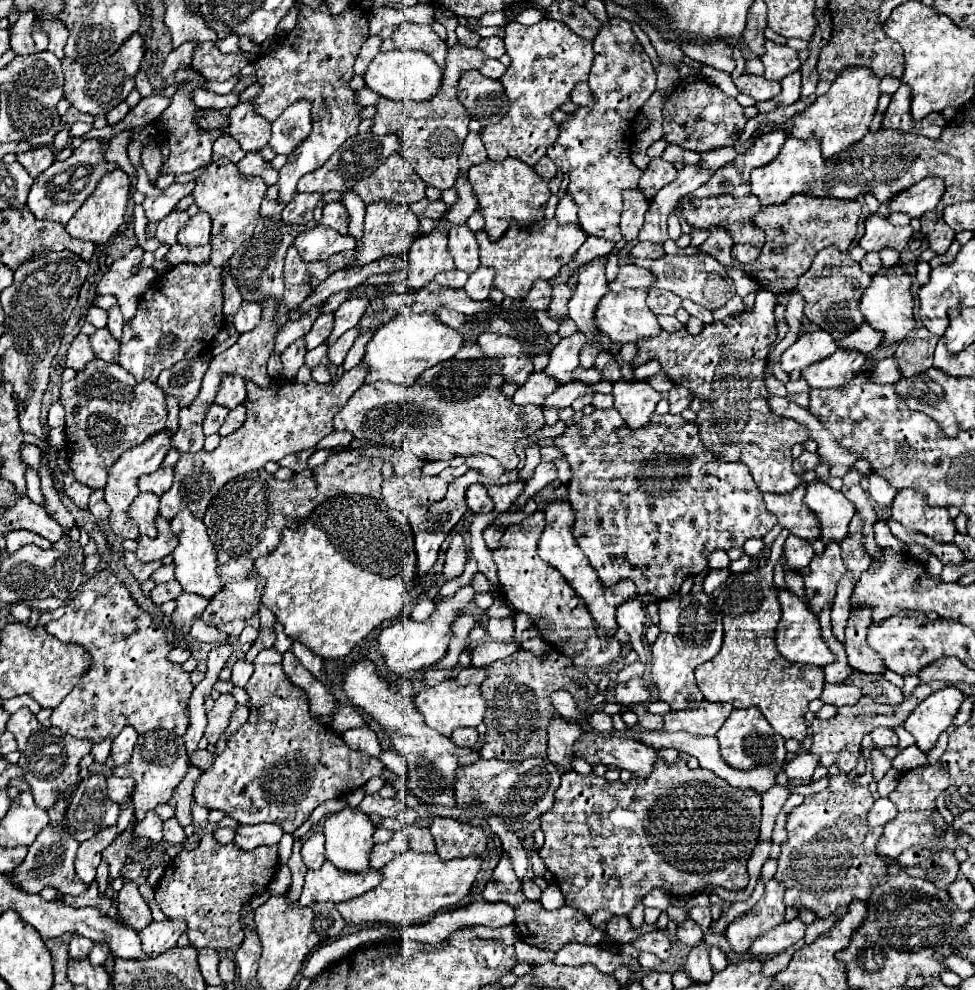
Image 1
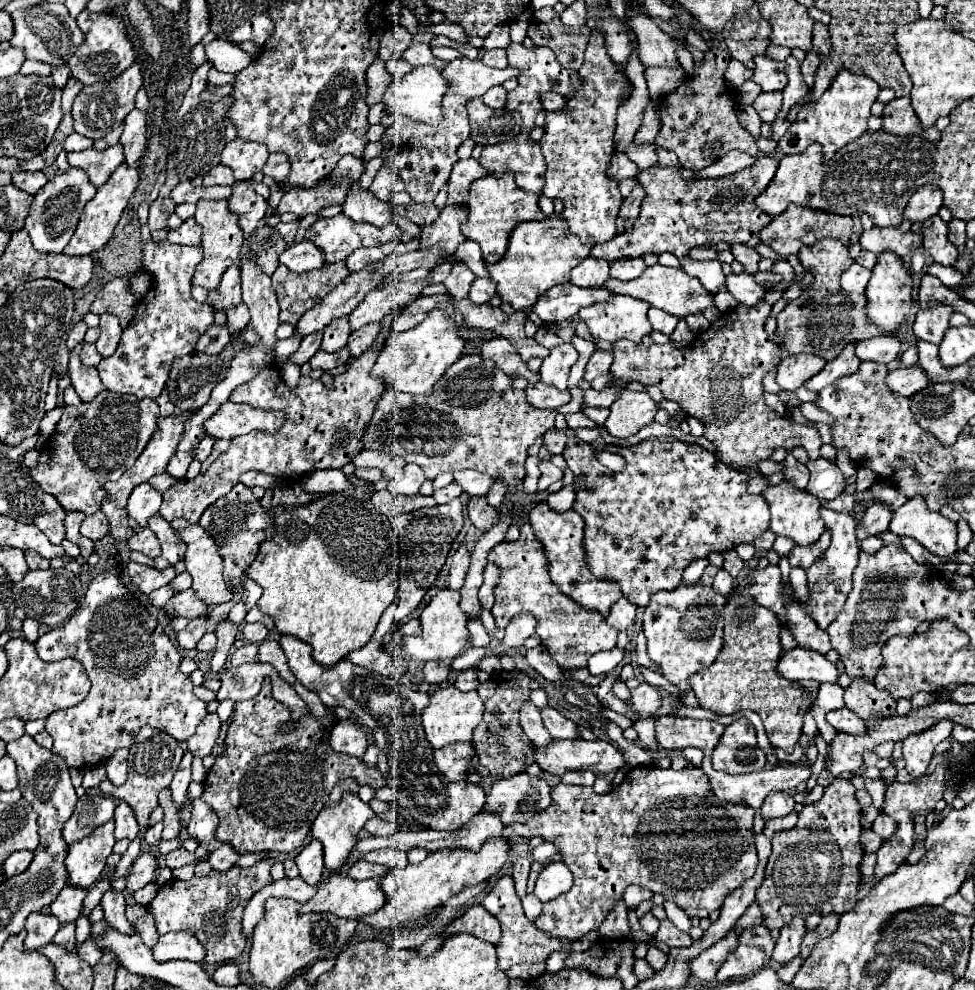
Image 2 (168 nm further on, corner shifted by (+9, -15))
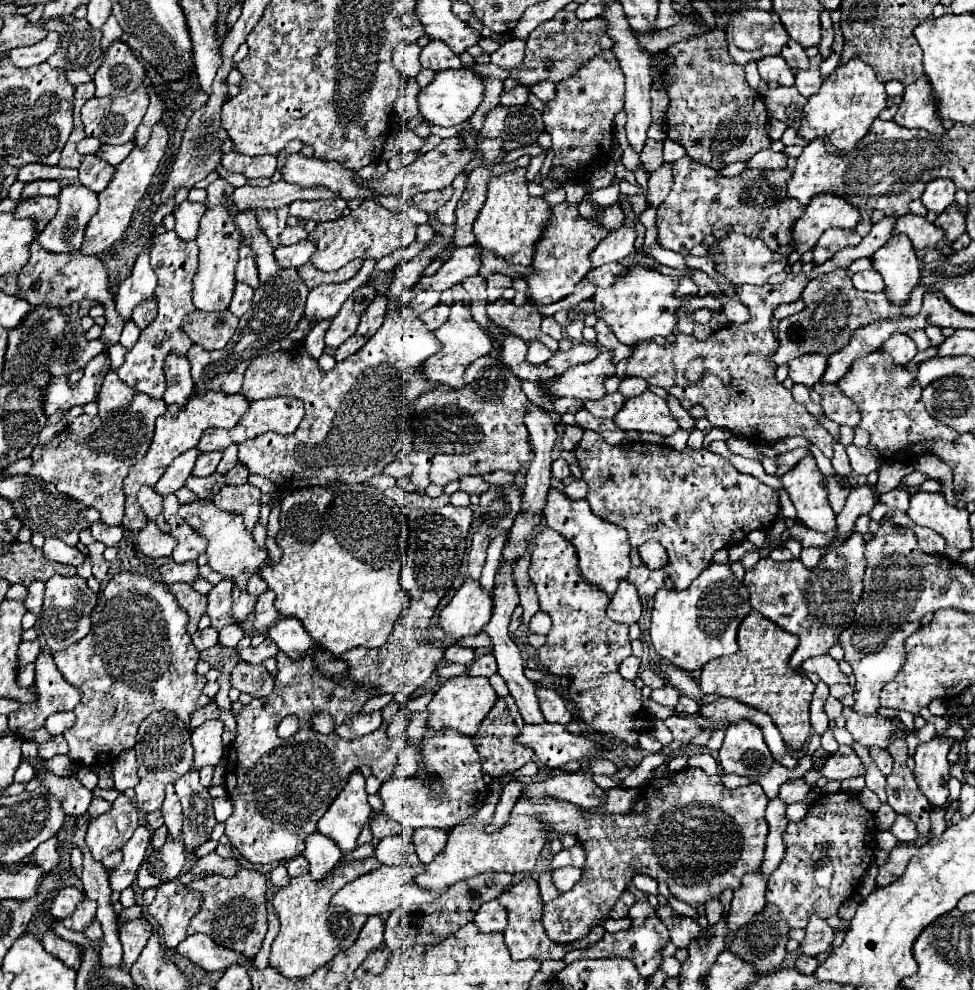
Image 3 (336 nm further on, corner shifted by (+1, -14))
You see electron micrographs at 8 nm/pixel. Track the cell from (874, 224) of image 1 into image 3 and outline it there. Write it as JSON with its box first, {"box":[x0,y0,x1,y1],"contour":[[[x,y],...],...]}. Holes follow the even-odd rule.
{"box":[894,214,944,250],"contour":[[[916,214],[900,216],[898,222],[896,222],[896,228],[894,228],[894,234],[910,236],[916,250],[934,248],[944,238],[942,228],[930,224],[924,216],[916,216]]]}

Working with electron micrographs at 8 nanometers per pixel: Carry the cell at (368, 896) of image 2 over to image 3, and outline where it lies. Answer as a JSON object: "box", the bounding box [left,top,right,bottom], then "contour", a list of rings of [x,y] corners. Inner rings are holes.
{"box":[332,866,440,914],"contour":[[[380,866],[374,872],[368,872],[364,876],[358,876],[356,880],[348,882],[346,886],[342,886],[334,896],[332,896],[332,904],[334,906],[344,906],[348,912],[352,914],[390,914],[392,910],[396,910],[398,906],[412,906],[412,904],[426,904],[436,900],[440,894],[438,892],[430,892],[424,890],[416,884],[414,876],[424,872],[424,866]]]}

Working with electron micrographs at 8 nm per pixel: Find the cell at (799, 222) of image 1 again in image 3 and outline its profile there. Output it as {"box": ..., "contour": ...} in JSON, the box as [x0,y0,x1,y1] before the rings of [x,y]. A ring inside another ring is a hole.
{"box":[794,192,860,254],"contour":[[[826,192],[816,196],[806,208],[804,216],[796,222],[794,230],[796,252],[804,254],[806,250],[810,250],[828,228],[852,230],[856,228],[858,220],[860,220],[858,210],[838,194]]]}

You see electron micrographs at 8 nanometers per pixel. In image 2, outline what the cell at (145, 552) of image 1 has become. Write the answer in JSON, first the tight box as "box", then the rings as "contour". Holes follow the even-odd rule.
{"box":[148,515,186,569],"contour":[[[154,515],[148,521],[148,527],[156,533],[156,537],[160,541],[160,547],[162,547],[162,553],[154,559],[154,569],[166,569],[166,567],[178,563],[184,557],[186,547],[182,543],[182,539],[174,535],[170,523],[164,521],[160,515]]]}

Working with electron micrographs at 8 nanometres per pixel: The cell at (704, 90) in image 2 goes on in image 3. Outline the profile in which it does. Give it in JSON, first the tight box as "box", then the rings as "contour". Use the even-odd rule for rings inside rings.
{"box":[662,28,770,170],"contour":[[[714,28],[700,38],[678,42],[667,53],[672,60],[662,74],[662,84],[669,97],[668,138],[682,144],[692,160],[704,162],[714,170],[732,162],[750,160],[756,152],[770,148],[764,100],[748,86],[744,66],[730,57],[724,30]]]}

